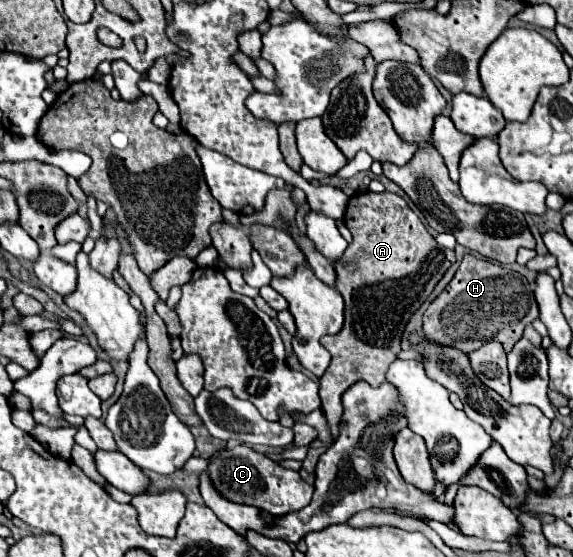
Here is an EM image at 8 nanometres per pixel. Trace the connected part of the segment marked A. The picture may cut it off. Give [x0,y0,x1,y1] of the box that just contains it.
[319,192,455,440]

